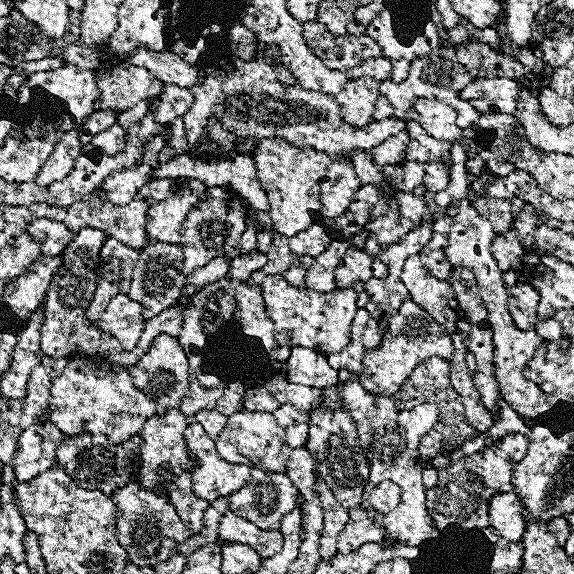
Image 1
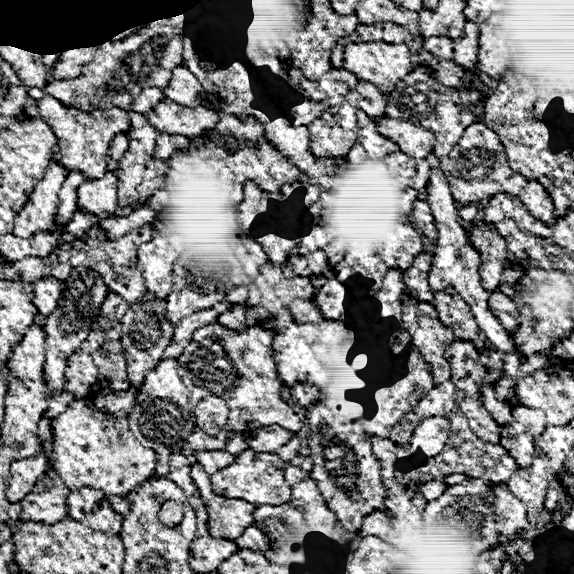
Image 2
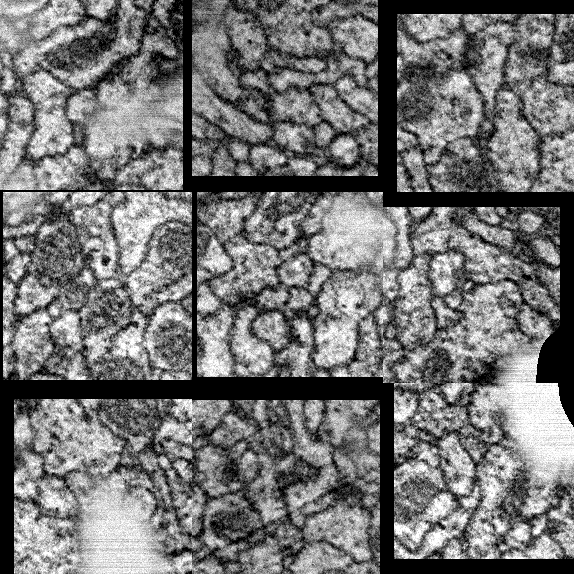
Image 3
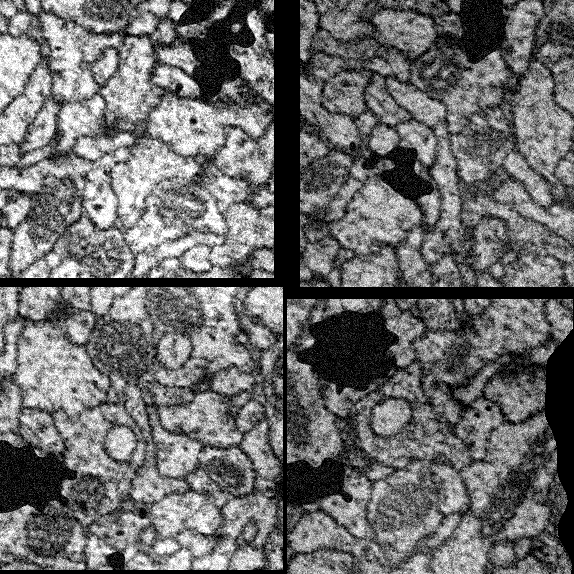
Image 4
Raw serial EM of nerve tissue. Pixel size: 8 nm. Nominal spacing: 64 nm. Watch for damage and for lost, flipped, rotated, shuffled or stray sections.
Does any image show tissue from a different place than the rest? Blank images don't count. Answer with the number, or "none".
none

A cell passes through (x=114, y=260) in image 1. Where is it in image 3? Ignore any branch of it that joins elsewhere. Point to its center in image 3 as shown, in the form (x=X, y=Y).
(x=74, y=294)

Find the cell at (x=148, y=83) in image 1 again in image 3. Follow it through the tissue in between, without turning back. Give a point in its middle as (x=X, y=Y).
(x=53, y=134)

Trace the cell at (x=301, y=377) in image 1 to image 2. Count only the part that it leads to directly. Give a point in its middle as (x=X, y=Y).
(x=302, y=395)

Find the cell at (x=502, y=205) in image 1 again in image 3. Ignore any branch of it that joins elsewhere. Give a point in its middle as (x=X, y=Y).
(x=447, y=273)

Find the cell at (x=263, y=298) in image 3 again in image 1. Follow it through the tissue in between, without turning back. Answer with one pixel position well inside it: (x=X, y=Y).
(x=320, y=277)

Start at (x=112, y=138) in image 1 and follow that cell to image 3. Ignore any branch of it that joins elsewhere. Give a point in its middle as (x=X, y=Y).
(x=53, y=175)

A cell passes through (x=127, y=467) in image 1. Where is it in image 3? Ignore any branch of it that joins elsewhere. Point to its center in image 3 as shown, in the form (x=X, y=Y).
(x=56, y=499)

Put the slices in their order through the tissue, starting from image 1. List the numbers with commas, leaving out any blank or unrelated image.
1, 2, 4, 3

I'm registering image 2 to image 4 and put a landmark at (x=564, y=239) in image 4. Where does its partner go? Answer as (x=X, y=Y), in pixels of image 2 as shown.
(x=567, y=247)

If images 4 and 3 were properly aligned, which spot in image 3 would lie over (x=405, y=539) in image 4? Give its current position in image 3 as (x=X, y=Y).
(x=421, y=530)

